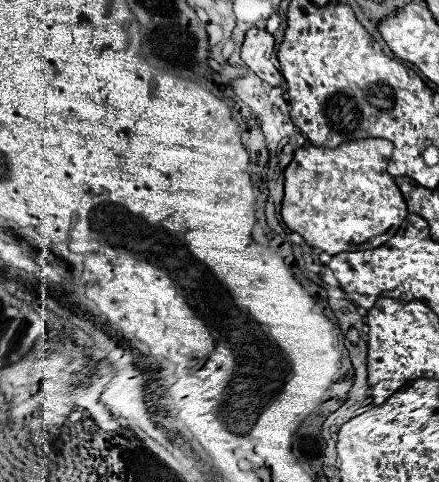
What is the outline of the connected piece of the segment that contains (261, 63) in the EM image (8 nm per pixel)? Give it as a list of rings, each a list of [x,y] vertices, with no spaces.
[[[251,28],[245,34],[245,42],[241,46],[241,60],[267,84],[279,86],[281,84],[281,72],[271,60],[275,40],[269,32]]]

